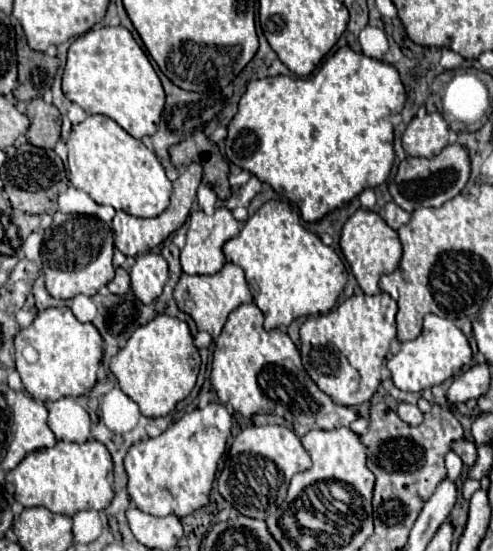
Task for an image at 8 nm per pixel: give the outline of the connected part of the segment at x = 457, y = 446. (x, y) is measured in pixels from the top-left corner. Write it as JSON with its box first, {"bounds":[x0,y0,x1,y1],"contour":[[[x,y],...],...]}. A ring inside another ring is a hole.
{"bounds":[450,439,476,465],"contour":[[[466,439],[452,441],[450,449],[464,461],[464,465],[472,465],[476,461],[476,447],[472,441],[466,441]]]}

